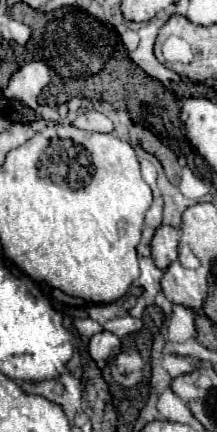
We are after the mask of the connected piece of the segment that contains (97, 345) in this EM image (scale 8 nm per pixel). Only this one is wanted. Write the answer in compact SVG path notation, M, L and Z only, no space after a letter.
M100 332L90 338L88 352L94 360L112 360L120 354L120 340L112 332Z

